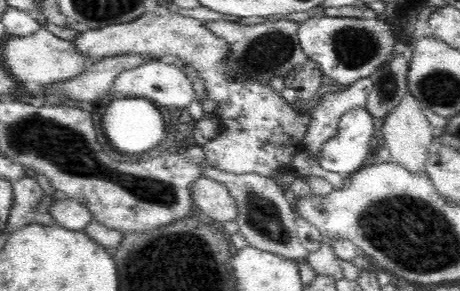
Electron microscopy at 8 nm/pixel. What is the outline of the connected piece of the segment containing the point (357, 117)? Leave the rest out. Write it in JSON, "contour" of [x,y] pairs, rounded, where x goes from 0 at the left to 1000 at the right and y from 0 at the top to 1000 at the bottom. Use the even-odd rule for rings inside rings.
{"contour":[[[793,368],[748,385],[737,409],[735,471],[700,498],[700,519],[683,546],[709,588],[741,598],[757,615],[793,570],[813,464],[809,392]]]}

